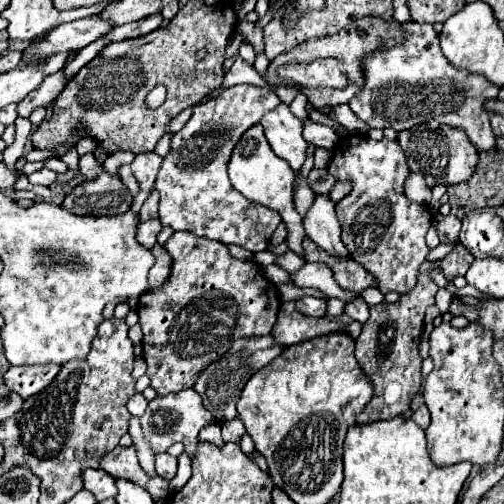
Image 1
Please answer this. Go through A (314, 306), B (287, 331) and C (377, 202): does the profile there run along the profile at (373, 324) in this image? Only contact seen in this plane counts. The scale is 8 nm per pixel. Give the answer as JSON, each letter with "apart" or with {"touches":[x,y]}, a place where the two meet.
{"A":"apart","B":{"touches":[360,332]},"C":{"touches":[413,287]}}

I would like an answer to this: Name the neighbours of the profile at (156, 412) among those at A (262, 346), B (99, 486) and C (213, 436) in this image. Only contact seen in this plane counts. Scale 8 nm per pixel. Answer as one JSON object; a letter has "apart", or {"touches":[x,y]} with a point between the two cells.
{"A":{"touches":[203,403]},"B":"apart","C":{"touches":[204,427]}}

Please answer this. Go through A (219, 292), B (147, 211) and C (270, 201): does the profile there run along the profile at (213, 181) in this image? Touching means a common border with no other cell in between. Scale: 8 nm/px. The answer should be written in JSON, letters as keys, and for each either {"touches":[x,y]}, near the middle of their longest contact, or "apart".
{"A":{"touches":[203,236]},"B":{"touches":[158,201]},"C":{"touches":[238,190]}}

